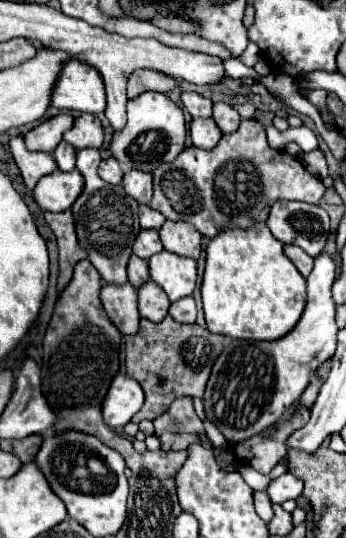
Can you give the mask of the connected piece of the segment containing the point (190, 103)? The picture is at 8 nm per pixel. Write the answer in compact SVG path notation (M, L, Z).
M182 92L182 104L190 112L192 118L208 118L212 116L212 100L204 98L196 92Z

